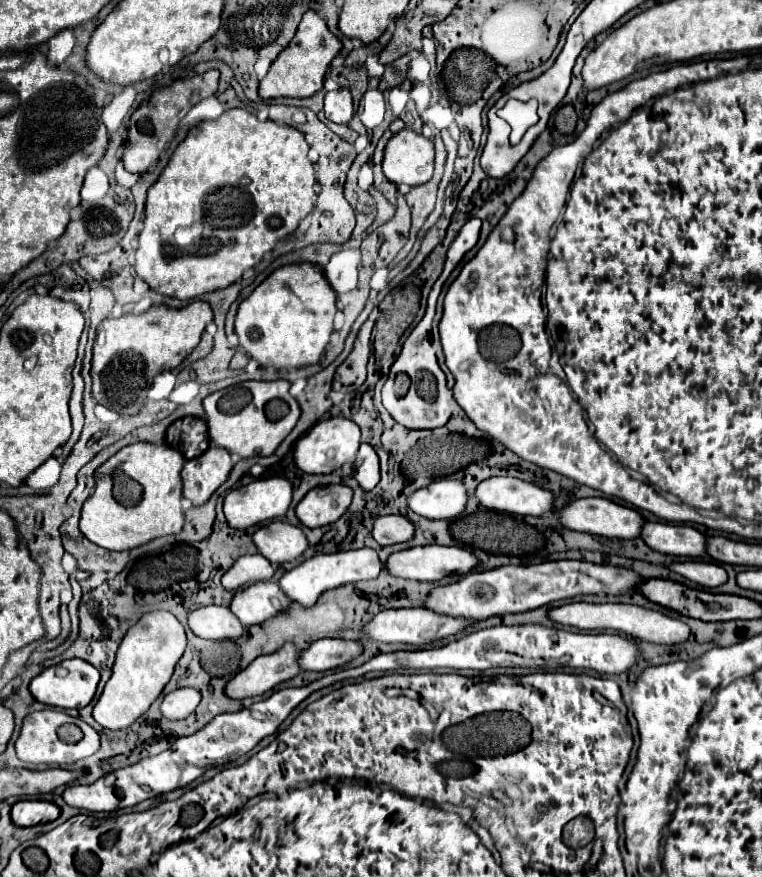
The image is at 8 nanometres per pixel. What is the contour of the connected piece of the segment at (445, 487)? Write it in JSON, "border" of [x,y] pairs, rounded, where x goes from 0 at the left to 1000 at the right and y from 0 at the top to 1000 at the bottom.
{"border":[[[572,546],[535,567],[535,580],[562,592],[598,592],[612,578],[606,548]]]}

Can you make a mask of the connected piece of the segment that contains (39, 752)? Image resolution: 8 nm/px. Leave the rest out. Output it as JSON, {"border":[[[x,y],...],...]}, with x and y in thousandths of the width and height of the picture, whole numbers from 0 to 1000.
{"border":[[[73,808],[45,811],[31,818],[26,840],[21,843],[21,861],[26,868],[45,872],[73,872],[87,875],[105,865],[123,861],[131,854],[131,838],[108,820],[97,820]]]}

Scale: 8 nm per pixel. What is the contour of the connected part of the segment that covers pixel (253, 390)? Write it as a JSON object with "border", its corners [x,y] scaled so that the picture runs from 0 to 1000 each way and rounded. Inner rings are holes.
{"border":[[[373,432],[320,434],[312,439],[297,441],[297,444],[283,446],[268,455],[268,469],[270,469],[270,485],[273,485],[276,503],[281,503],[283,507],[289,507],[289,510],[299,512],[302,517],[310,517],[320,523],[336,521],[336,519],[339,521],[357,519],[394,478],[391,457],[381,450],[381,437]],[[357,455],[375,457],[381,464],[378,473],[373,473],[370,478],[354,478],[349,473],[349,462]]]}

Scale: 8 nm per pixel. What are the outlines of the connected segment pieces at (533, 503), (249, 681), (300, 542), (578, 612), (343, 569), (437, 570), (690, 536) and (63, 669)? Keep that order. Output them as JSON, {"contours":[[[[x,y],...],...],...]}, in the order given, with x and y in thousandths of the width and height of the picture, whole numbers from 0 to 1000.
{"contours":[[[[643,544],[625,555],[633,578],[672,587],[714,587],[727,576],[727,564],[701,551],[675,544]]],[[[375,733],[375,740],[333,751],[320,765],[310,767],[299,777],[294,786],[297,795],[323,797],[323,795],[346,792],[349,788],[360,786],[365,779],[383,774],[386,770],[394,767],[391,749],[394,742],[388,742],[386,735]]],[[[357,594],[354,599],[341,601],[331,610],[331,617],[339,624],[339,631],[360,644],[394,635],[404,624],[396,603],[373,594]]],[[[745,688],[738,692],[727,692],[719,697],[722,706],[738,710],[738,713],[748,713],[756,717],[766,717],[766,719],[808,719],[816,724],[824,724],[829,729],[837,731],[850,731],[850,733],[861,733],[861,735],[885,735],[885,733],[898,733],[906,726],[906,715],[900,710],[895,710],[892,706],[882,706],[871,699],[864,697],[853,697],[837,690],[819,690],[819,688],[793,688],[793,690],[782,690],[782,688]]],[[[467,626],[467,628],[444,628],[444,631],[433,631],[433,633],[412,633],[407,637],[402,637],[399,642],[388,644],[386,649],[381,649],[378,653],[370,656],[370,660],[365,662],[365,667],[370,669],[373,676],[378,676],[378,683],[399,690],[399,692],[409,692],[417,681],[430,674],[430,672],[441,672],[446,667],[457,667],[457,665],[470,665],[478,660],[493,660],[496,653],[501,651],[501,640],[496,637],[491,626]]],[[[556,621],[514,631],[507,640],[512,656],[543,662],[577,662],[593,653],[614,653],[627,644],[619,628],[606,624]]],[[[845,596],[840,615],[858,628],[890,633],[890,635],[919,635],[927,631],[927,612],[906,599],[882,596]]],[[[87,751],[76,758],[58,763],[52,770],[47,770],[39,777],[39,790],[45,792],[47,799],[58,804],[68,804],[79,808],[105,808],[105,806],[113,806],[126,792],[129,777],[131,777],[131,767],[126,761],[121,761],[118,756],[108,751]]]]}

